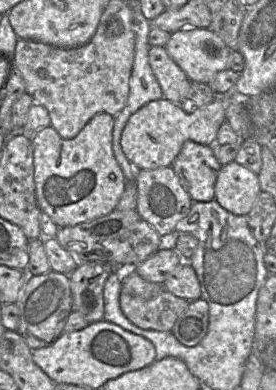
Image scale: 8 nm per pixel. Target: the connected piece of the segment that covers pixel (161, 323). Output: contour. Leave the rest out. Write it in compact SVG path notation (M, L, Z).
M163 290L156 297L144 300L127 292L121 291L120 308L127 319L141 329L155 330L161 332L171 331L176 320L186 311L189 301Z

